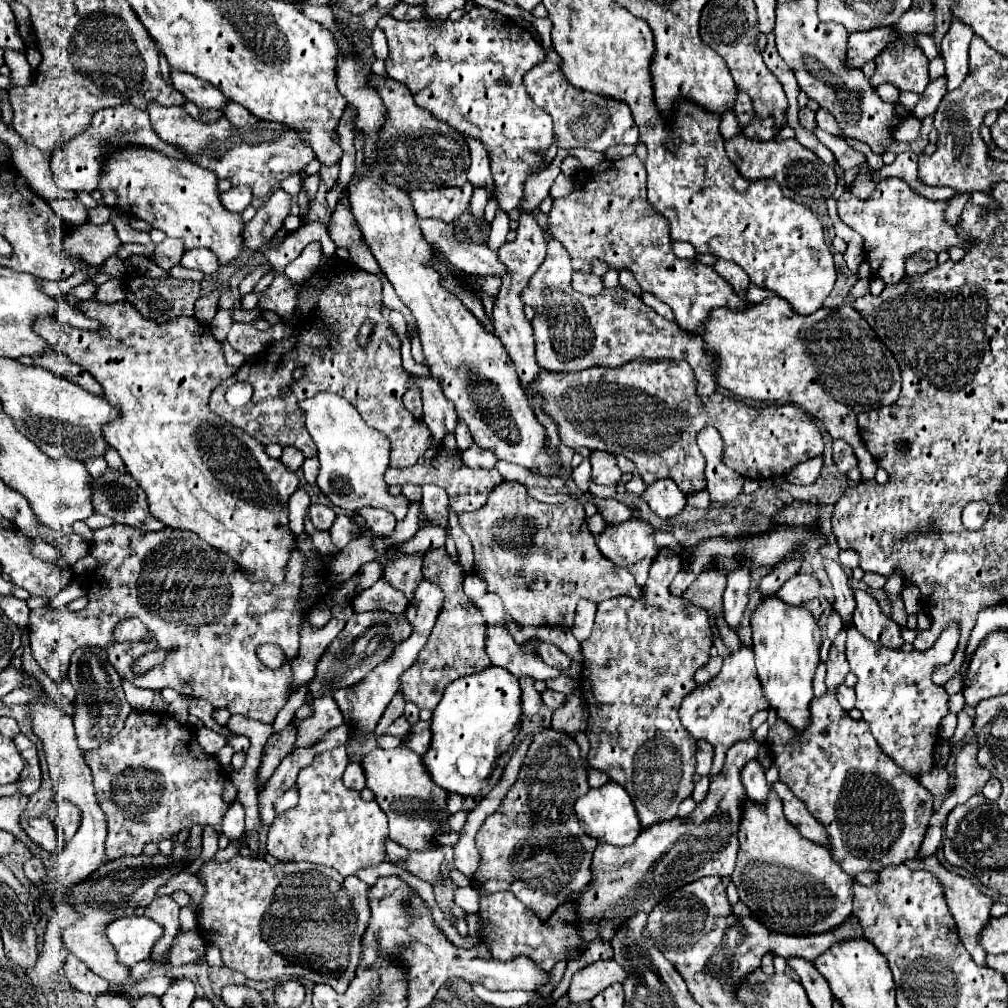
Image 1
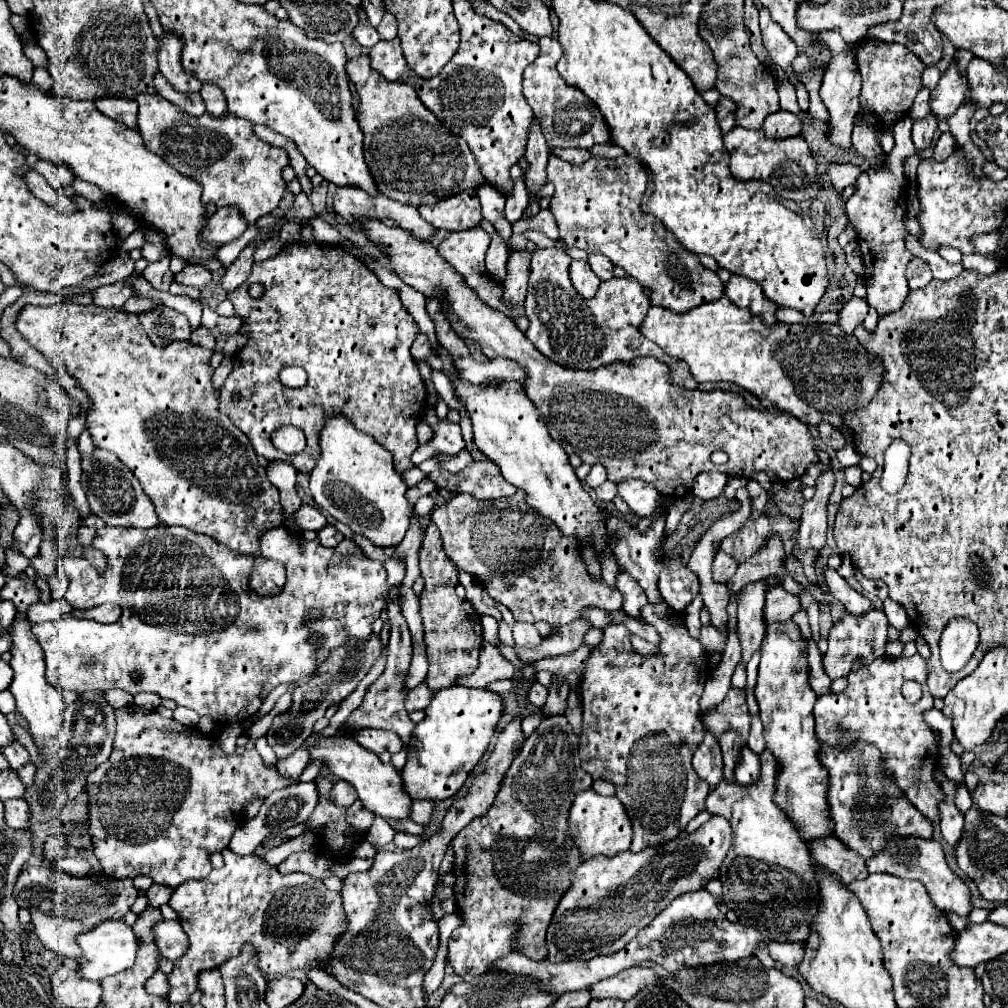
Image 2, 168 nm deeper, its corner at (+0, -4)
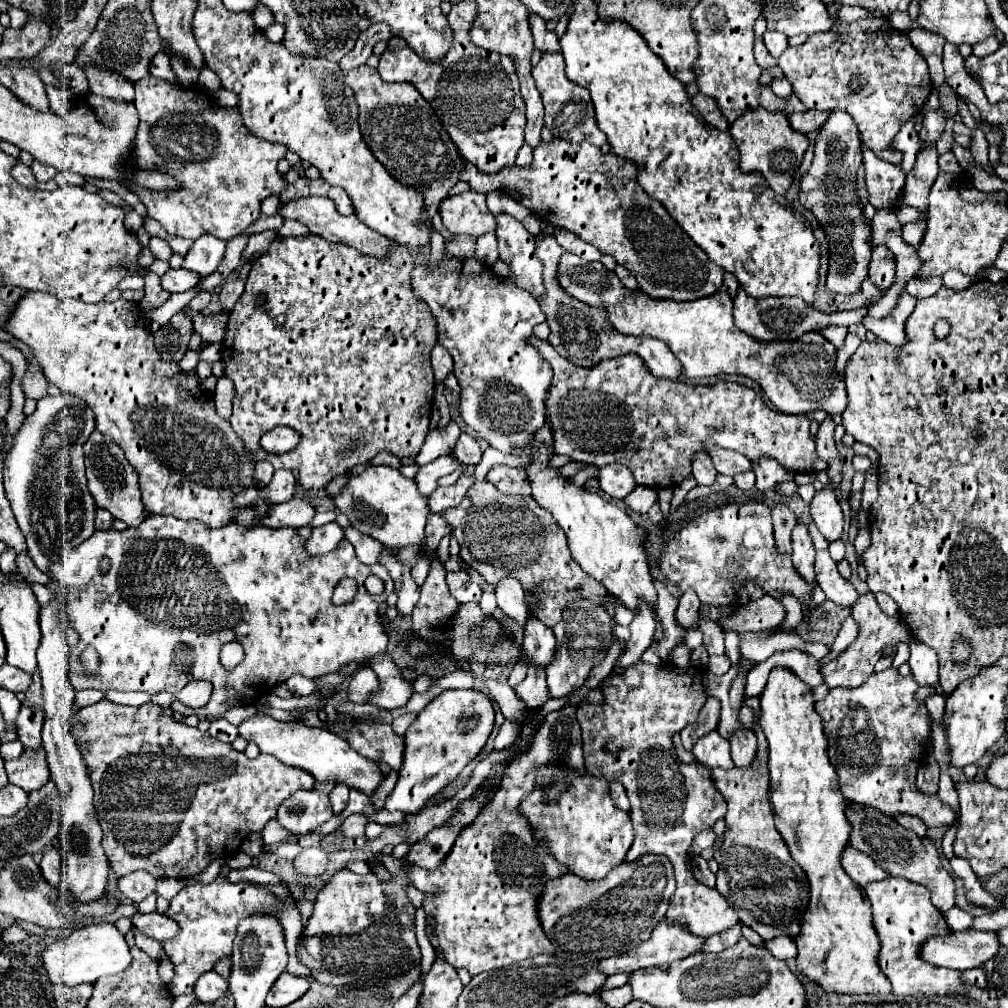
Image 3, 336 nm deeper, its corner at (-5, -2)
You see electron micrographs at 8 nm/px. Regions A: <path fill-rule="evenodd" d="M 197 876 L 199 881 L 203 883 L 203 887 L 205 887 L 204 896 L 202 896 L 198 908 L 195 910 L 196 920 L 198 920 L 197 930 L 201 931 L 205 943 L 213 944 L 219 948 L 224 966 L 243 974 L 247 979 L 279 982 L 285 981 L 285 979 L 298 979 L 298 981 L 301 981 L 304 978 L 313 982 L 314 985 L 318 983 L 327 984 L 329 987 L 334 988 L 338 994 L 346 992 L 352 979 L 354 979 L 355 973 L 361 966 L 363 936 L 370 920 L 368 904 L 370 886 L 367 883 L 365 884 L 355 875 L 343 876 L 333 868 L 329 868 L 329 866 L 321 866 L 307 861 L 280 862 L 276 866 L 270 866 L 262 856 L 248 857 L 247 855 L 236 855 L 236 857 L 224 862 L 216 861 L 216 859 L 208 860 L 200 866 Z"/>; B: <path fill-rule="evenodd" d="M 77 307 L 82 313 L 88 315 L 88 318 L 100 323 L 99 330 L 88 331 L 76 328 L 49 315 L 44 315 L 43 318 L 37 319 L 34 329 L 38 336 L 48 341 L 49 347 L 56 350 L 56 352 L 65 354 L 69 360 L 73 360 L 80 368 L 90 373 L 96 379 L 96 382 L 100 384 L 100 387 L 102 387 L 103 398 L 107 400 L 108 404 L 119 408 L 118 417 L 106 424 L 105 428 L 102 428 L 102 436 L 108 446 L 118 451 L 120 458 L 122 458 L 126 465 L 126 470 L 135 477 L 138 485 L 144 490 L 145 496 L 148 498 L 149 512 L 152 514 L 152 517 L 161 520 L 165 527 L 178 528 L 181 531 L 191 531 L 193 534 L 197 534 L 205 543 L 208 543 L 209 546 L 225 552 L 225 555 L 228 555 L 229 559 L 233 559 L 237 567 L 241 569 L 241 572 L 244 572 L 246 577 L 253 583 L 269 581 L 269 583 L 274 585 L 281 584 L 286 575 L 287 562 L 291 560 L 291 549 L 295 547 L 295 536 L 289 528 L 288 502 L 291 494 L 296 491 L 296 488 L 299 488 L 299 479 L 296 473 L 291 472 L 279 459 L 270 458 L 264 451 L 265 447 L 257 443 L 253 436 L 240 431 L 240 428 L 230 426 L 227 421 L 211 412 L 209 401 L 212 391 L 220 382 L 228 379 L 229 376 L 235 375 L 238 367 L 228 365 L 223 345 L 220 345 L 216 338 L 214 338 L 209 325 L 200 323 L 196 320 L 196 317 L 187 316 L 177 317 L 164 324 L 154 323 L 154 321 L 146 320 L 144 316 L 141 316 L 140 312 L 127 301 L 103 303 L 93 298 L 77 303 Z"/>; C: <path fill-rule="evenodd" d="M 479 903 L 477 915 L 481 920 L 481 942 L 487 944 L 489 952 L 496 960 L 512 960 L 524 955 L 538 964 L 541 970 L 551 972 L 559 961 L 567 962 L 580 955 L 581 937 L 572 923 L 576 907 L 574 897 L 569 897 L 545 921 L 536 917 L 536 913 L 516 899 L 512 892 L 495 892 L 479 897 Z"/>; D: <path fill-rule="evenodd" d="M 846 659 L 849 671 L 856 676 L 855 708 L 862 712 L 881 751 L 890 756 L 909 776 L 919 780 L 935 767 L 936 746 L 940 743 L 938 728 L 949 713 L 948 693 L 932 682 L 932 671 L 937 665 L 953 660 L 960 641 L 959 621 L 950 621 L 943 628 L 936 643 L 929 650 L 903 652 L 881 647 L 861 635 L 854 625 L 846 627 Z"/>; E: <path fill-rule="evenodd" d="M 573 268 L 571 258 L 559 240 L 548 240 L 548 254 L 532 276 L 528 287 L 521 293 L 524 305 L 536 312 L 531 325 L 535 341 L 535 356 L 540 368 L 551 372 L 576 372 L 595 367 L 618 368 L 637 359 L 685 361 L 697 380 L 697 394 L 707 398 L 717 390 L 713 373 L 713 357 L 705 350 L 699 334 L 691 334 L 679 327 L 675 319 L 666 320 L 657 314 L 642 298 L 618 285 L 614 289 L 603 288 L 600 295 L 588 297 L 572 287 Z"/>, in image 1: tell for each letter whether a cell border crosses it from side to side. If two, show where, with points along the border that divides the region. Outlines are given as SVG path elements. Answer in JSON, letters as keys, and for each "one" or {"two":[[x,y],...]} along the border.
{"A":"one","B":"one","C":"one","D":"one","E":"one"}

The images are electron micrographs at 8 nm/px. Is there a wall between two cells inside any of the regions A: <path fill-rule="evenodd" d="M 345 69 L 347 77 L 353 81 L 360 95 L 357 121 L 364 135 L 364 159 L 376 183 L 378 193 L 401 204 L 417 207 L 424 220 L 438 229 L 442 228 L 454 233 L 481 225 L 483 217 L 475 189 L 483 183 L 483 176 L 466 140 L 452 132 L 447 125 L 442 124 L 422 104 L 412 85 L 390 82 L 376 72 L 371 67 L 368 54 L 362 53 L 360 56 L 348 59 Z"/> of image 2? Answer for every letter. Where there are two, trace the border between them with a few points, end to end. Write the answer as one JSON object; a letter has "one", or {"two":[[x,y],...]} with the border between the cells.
{"A":{"two":[[474,189],[470,187],[434,203],[416,206]]}}

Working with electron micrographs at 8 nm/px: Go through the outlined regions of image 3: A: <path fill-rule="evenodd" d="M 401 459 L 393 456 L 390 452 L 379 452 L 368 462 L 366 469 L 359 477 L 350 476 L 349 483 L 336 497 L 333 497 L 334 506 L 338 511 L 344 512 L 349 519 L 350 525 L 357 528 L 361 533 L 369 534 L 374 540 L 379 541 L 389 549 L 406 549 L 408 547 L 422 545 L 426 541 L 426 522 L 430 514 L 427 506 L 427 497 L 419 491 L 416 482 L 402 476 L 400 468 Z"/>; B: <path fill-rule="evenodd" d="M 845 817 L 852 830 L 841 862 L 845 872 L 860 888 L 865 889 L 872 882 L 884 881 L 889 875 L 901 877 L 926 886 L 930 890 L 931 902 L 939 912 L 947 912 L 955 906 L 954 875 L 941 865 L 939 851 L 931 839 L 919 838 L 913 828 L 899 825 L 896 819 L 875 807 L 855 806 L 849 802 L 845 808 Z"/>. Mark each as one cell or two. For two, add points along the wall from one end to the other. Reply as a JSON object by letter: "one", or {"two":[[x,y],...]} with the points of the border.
{"A":{"two":[[368,464],[389,465],[398,469]]},"B":{"two":[[848,845],[868,855],[890,874]]}}

